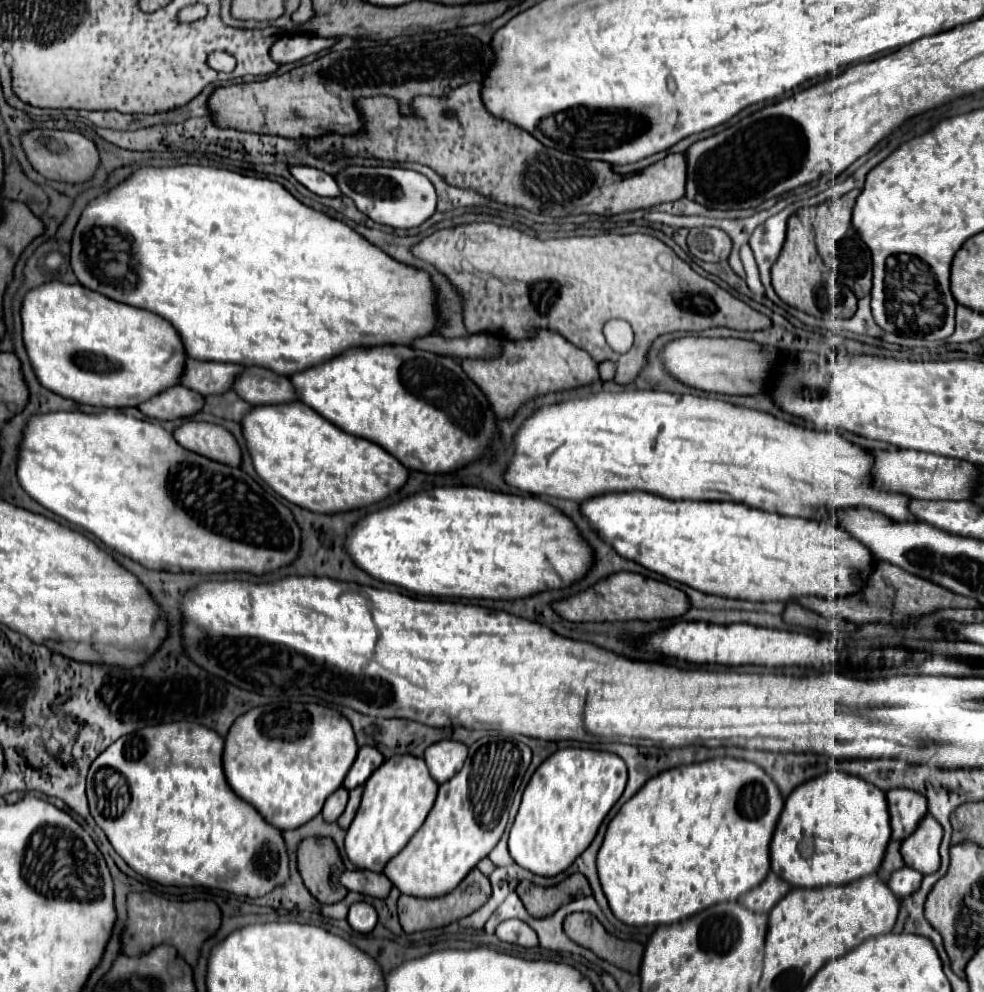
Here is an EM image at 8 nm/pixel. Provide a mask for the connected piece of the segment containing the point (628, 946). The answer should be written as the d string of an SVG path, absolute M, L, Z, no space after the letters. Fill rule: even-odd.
M572 913L564 921L566 935L578 945L592 949L598 957L626 969L630 973L640 971L644 945L638 941L620 941L610 935L592 913Z

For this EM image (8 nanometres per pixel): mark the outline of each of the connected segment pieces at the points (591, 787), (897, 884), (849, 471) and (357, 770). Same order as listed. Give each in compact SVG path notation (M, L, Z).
M574 747L552 753L534 771L524 789L508 839L512 859L542 877L554 877L566 871L592 843L600 823L620 799L626 779L626 765L614 753Z
M904 867L904 869L898 869L898 871L892 875L888 887L892 889L892 893L894 893L896 897L902 899L902 897L908 897L908 895L912 895L914 891L918 891L920 883L922 883L922 873L914 871L914 869L910 869L910 867Z
M622 391L622 393L594 393L586 397L578 397L572 401L564 401L552 407L538 409L524 425L518 429L514 437L514 449L516 455L506 471L506 481L512 487L518 487L520 491L528 491L532 495L548 495L548 497L560 497L560 499L572 499L582 503L584 499L590 499L594 495L606 495L606 493L620 493L620 491L650 491L652 495L662 495L666 499L694 499L694 501L738 501L748 507L756 507L760 511L788 515L788 517L804 517L804 519L818 519L826 521L832 519L838 523L836 513L840 509L854 509L864 507L874 513L882 513L886 519L894 521L918 521L908 511L908 505L912 497L908 495L890 495L890 491L874 491L870 483L864 483L870 479L870 455L866 455L868 449L844 439L836 429L830 431L814 431L806 429L802 425L794 425L788 421L782 421L770 413L732 405L720 399L710 397L696 397L696 395L674 395L664 391Z
M368 745L360 747L358 757L344 779L344 787L354 789L358 785L364 785L366 779L382 765L382 761L384 761L384 755L376 747L368 747Z

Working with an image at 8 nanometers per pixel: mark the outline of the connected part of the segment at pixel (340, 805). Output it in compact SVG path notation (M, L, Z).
M340 787L338 791L334 791L326 803L324 803L324 809L322 809L322 815L326 821L336 821L344 809L346 809L346 803L348 803L348 791L344 787Z

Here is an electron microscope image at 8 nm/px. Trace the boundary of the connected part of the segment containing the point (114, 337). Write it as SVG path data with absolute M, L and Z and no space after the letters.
M52 281L52 283L44 283L44 285L32 289L24 297L24 303L22 303L22 327L24 327L24 331L22 331L24 333L24 345L26 345L26 351L30 355L30 361L34 365L34 371L36 371L40 383L44 387L48 387L50 391L54 391L54 393L58 393L62 397L68 397L68 399L72 399L76 403L92 405L92 407L138 407L146 399L152 399L154 395L160 395L166 387L180 385L178 379L182 379L182 363L186 363L186 349L184 349L184 343L182 343L178 331L172 327L172 323L166 321L166 319L162 319L160 315L156 315L152 311L112 301L112 299L108 299L108 297L92 291L92 289L82 287L80 283L66 285L66 283Z

